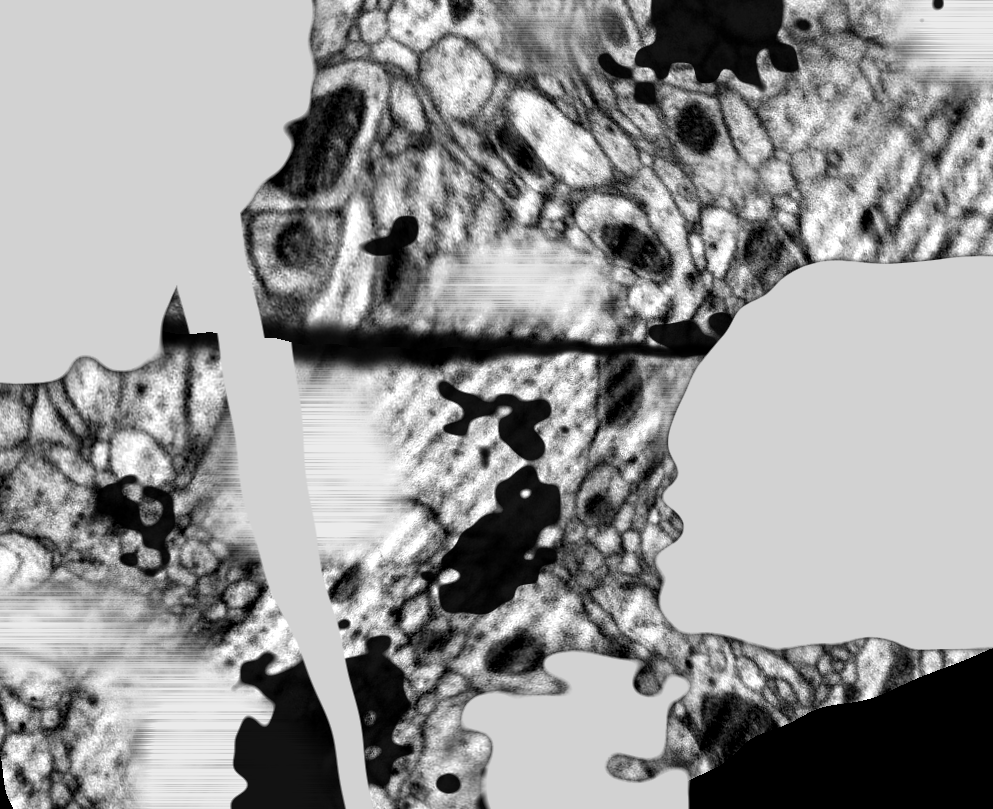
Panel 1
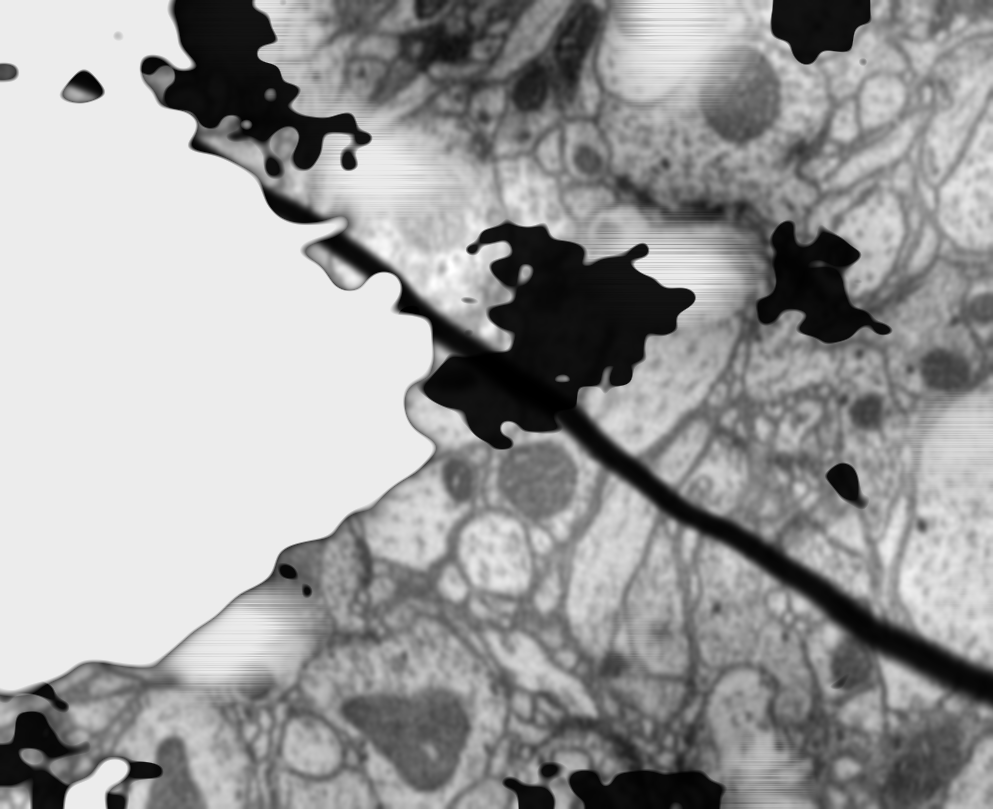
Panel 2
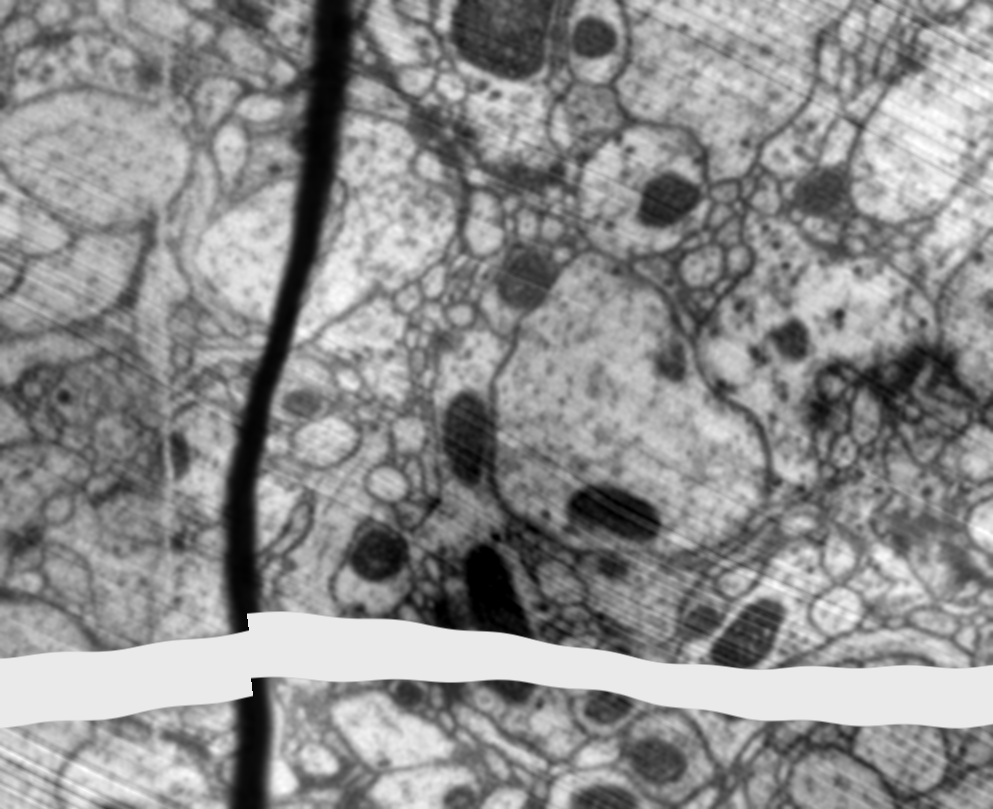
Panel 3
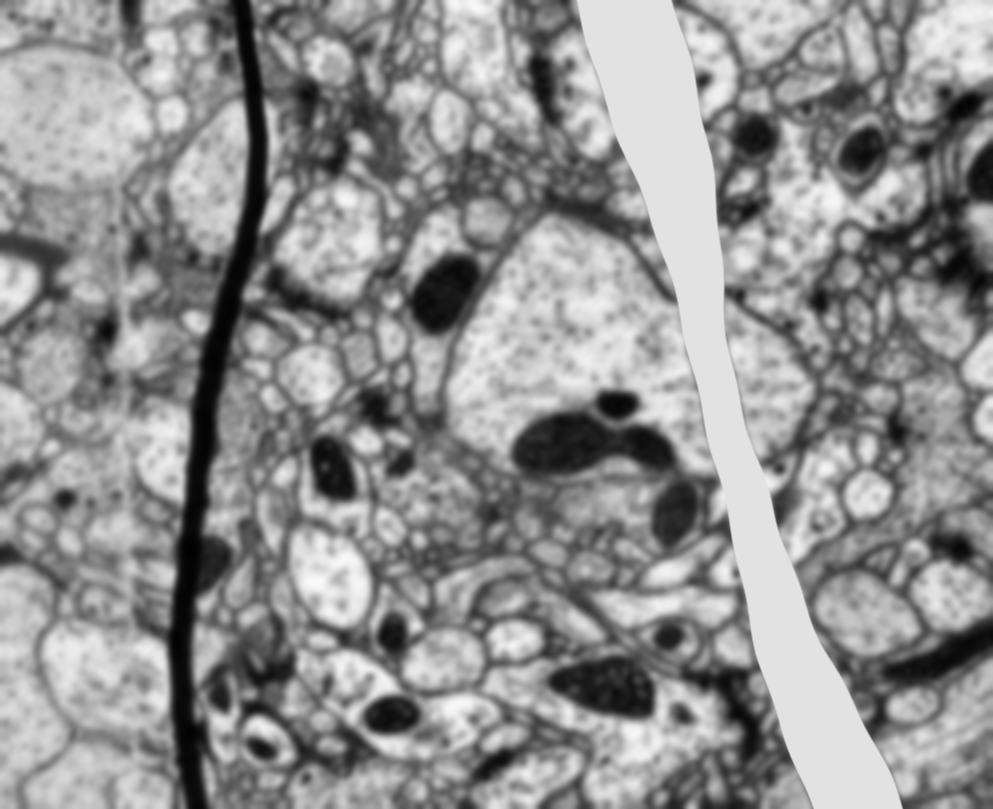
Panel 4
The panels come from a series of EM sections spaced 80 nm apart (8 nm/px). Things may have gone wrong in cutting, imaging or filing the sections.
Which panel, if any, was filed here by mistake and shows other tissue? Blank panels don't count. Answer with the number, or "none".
2

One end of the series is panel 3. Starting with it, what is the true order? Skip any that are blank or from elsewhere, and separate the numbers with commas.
3, 1, 4

